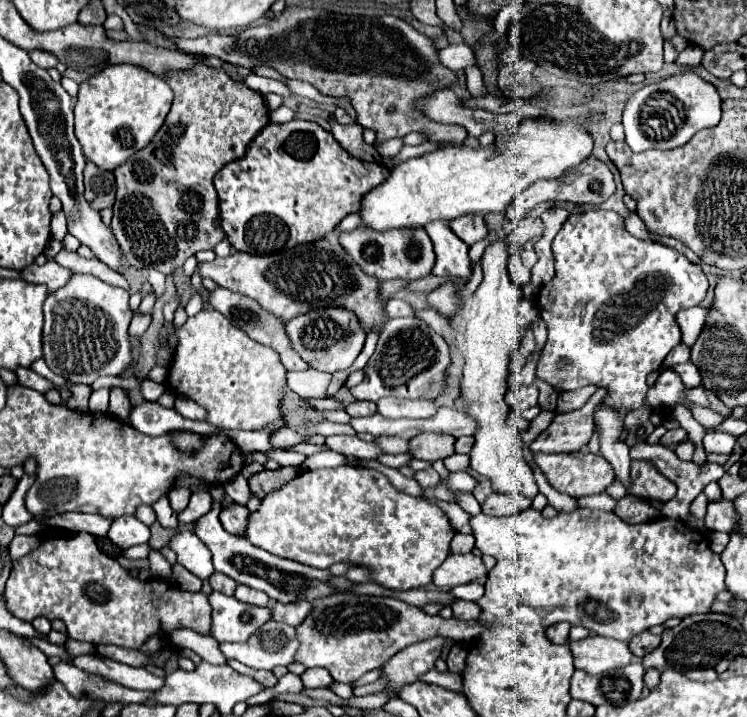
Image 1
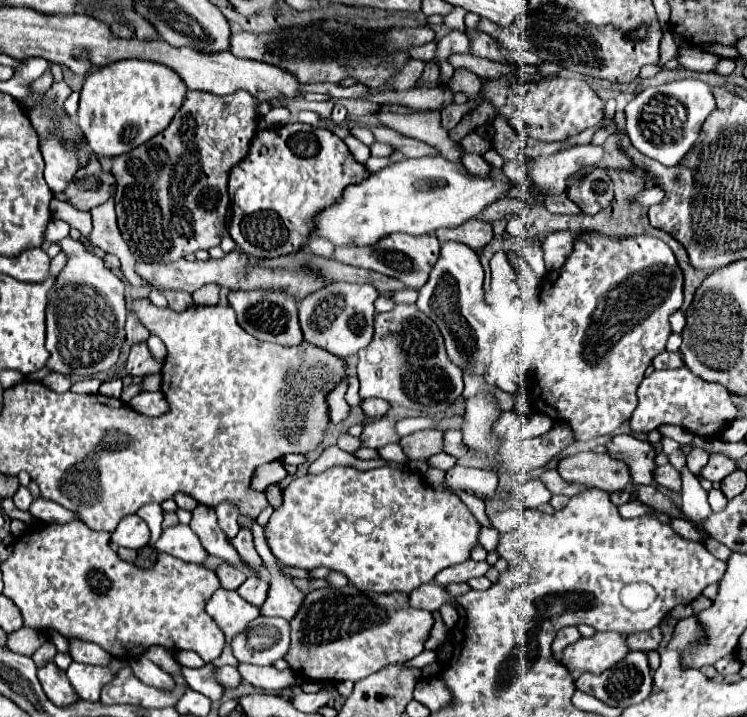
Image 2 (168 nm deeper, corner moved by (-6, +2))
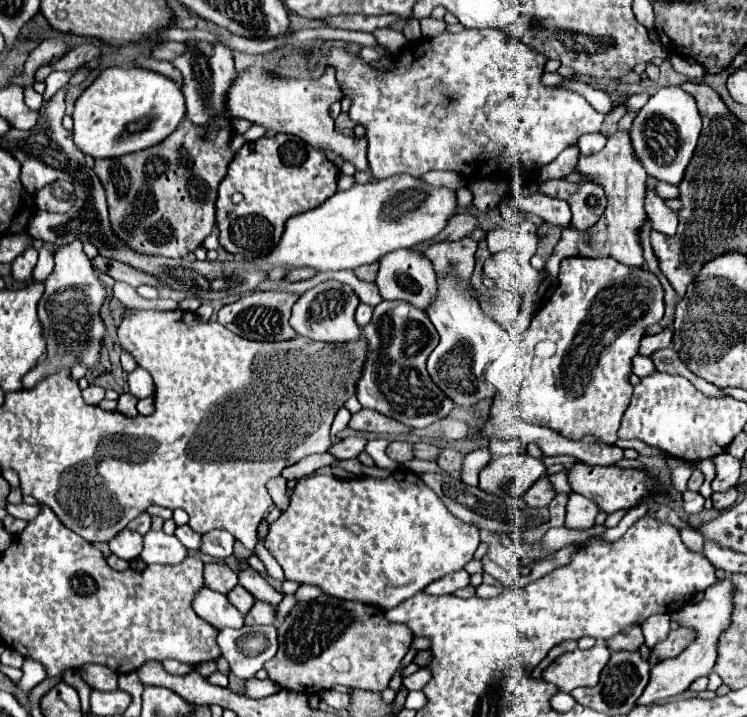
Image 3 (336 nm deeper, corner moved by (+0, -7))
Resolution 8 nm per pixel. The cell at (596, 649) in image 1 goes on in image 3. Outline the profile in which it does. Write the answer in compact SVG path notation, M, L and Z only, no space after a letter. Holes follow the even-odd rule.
M597 643L595 647L581 651L575 649L557 657L545 671L543 679L547 683L557 685L561 691L569 693L575 687L593 687L599 681L603 667L607 665L611 651L605 643Z

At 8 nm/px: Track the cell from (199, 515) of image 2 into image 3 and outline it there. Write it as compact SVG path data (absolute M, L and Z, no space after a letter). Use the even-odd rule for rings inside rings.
M183 525L183 527L177 527L175 529L175 535L179 537L179 541L191 549L191 551L199 551L201 549L201 533L193 531L189 525Z

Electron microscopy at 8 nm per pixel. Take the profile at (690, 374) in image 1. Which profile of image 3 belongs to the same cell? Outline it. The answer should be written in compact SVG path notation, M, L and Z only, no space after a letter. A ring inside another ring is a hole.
M637 355L635 357L635 375L639 377L647 377L655 373L655 363L651 357L645 357L645 355Z

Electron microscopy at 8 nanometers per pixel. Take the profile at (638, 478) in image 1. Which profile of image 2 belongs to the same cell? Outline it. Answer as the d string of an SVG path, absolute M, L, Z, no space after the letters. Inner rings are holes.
M619 434L613 436L607 444L607 452L613 458L621 458L623 462L629 464L631 476L633 476L633 486L641 484L653 484L653 468L655 468L655 452L649 442L639 440L631 434Z

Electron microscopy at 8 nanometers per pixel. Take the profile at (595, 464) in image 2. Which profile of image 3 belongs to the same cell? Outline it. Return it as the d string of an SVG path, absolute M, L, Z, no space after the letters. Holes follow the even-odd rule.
M575 463L567 473L569 485L575 493L581 493L597 503L597 507L605 513L613 513L619 509L631 509L637 505L647 493L653 489L653 479L647 471L639 469L621 469L621 467L603 467L603 465L587 465L587 463Z

